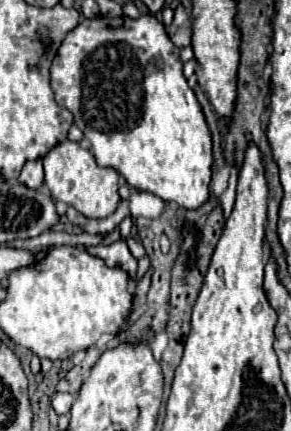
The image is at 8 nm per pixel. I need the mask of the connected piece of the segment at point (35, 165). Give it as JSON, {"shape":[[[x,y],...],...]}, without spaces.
{"shape":[[[42,160],[27,161],[19,175],[19,182],[27,184],[29,188],[37,189],[44,181]]]}

